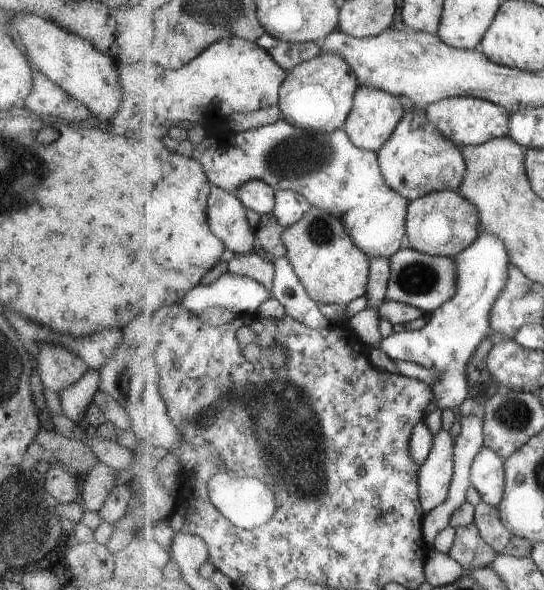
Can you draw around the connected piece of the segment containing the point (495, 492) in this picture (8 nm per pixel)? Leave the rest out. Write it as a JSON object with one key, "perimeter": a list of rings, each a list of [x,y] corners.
{"perimeter":[[[485,446],[475,459],[472,479],[474,486],[481,491],[483,500],[499,507],[506,496],[506,459],[495,449]]]}

